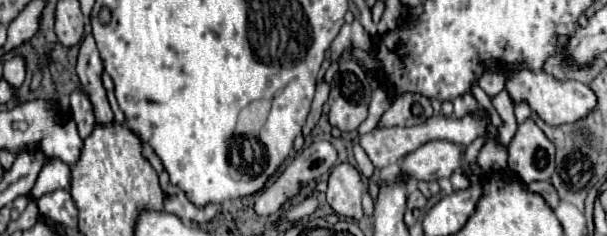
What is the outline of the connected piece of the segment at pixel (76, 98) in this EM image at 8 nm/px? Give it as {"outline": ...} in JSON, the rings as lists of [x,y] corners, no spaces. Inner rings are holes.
{"outline":[[[83,91],[71,93],[71,111],[73,111],[73,119],[77,121],[79,135],[85,139],[95,127],[95,115],[93,115],[93,107],[87,93]]]}

